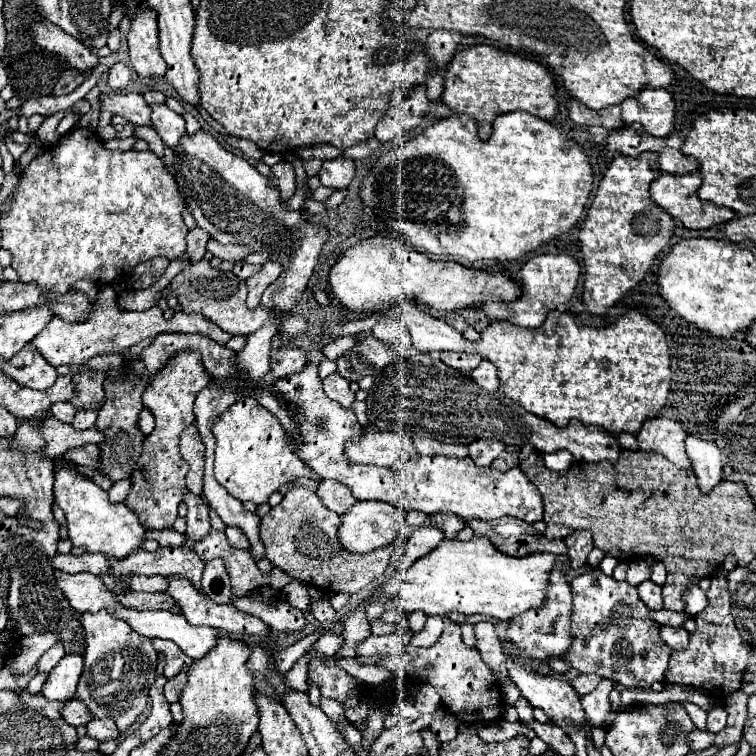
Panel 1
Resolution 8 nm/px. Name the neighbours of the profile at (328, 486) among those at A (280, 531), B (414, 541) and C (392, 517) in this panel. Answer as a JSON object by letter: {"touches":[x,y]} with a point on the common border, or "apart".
{"A":{"touches":[325,505]},"B":"apart","C":{"touches":[349,508]}}

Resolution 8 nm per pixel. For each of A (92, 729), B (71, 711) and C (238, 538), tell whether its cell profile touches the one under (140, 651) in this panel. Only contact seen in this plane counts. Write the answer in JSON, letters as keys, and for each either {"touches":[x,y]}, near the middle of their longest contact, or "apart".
{"A":{"touches":[111,719]},"B":{"touches":[85,705]},"C":"apart"}

